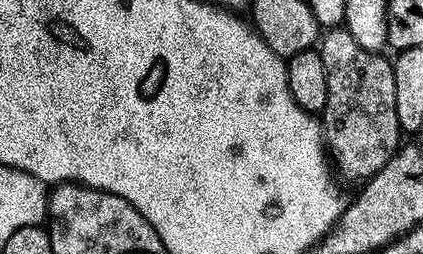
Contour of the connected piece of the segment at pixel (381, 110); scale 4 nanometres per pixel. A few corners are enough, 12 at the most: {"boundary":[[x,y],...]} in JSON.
{"boundary":[[345,26],[316,51],[320,113],[339,177],[365,182],[394,157],[394,65]]}

